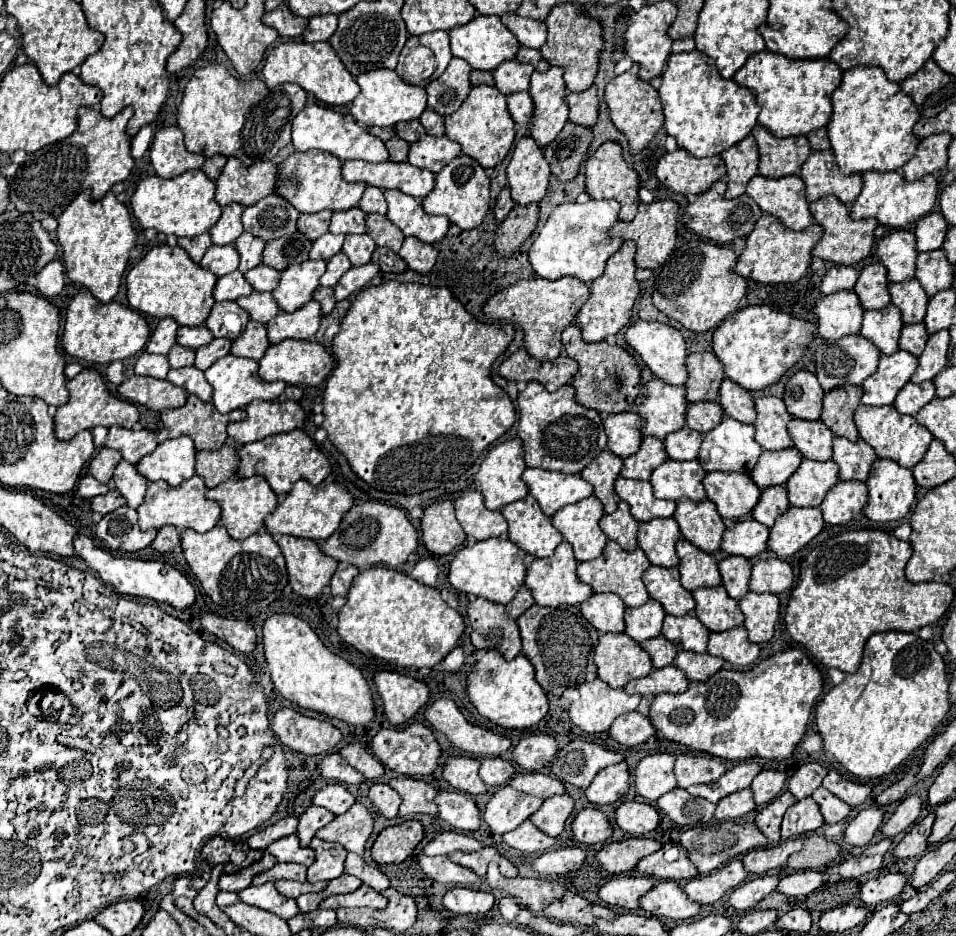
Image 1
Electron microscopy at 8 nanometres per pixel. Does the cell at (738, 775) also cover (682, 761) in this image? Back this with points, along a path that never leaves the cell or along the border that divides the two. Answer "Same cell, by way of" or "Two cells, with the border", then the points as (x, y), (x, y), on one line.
Two cells, with the border (687, 789), (697, 784), (710, 784), (711, 782), (716, 782), (728, 770)

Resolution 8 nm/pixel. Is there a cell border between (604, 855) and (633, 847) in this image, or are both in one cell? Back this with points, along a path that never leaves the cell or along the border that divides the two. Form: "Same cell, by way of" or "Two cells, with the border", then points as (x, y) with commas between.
Same cell, by way of (619, 852)

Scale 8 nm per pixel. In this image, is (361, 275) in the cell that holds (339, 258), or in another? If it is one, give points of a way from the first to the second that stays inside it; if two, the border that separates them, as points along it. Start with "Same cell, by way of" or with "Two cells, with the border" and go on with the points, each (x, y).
Two cells, with the border (334, 287), (343, 277), (343, 274), (352, 267)

